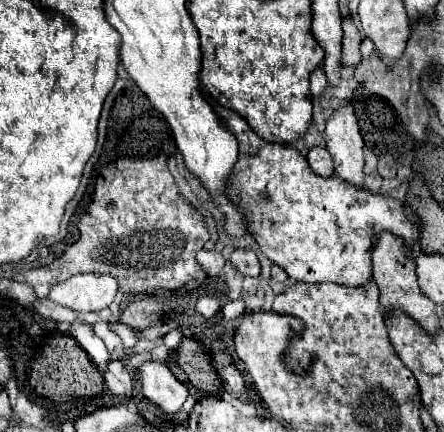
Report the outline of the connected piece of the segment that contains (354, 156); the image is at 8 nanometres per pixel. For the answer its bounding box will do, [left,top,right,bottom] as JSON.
[326,104,364,188]

